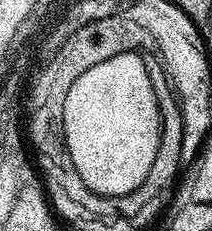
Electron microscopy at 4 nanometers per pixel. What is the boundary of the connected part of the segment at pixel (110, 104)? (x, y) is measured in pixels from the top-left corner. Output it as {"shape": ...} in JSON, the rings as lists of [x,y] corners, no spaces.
{"shape":[[[132,51],[113,55],[113,59],[105,59],[105,63],[89,67],[89,71],[85,71],[77,83],[69,87],[69,93],[62,95],[61,100],[66,156],[71,157],[70,168],[83,181],[83,189],[92,189],[95,195],[113,197],[128,193],[132,186],[140,187],[157,155],[160,125],[158,103],[144,58]]]}

